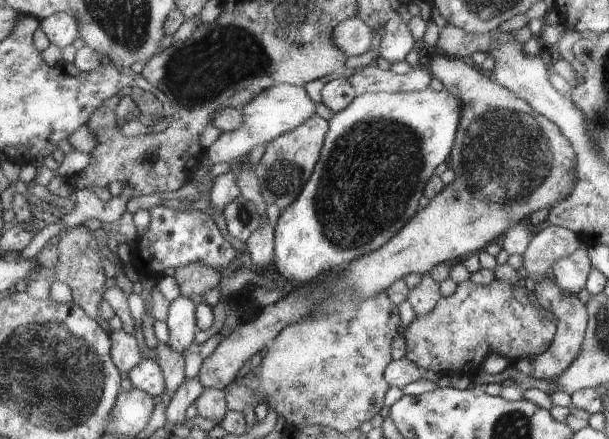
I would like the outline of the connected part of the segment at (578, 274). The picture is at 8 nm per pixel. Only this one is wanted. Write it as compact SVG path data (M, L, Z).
M582 242L577 253L555 263L555 277L564 293L579 293L586 289L586 283L593 267L589 249L592 247Z

